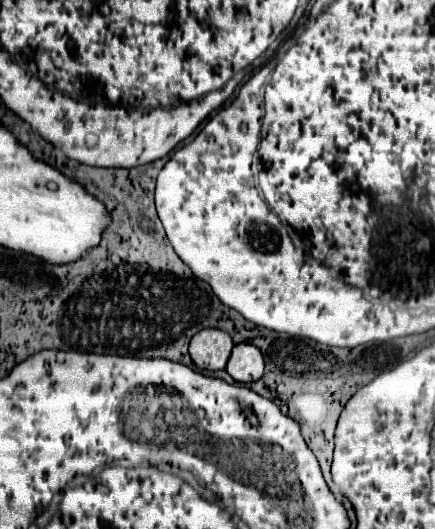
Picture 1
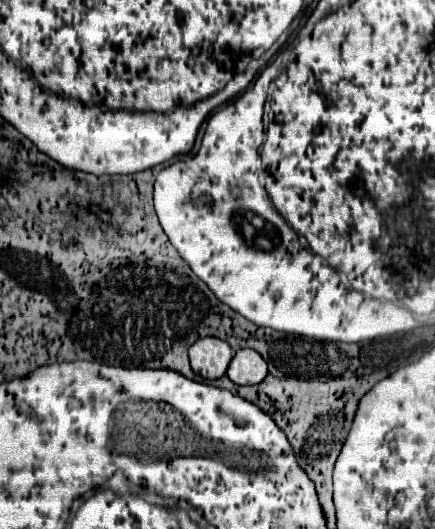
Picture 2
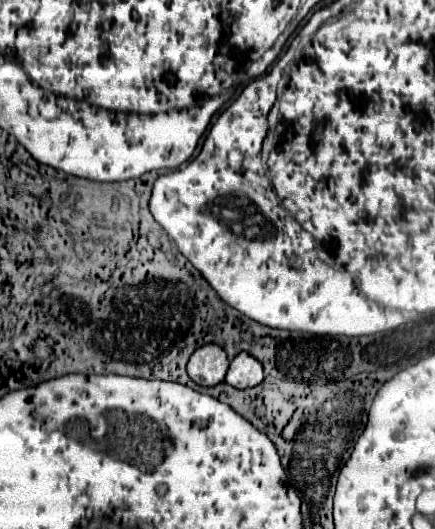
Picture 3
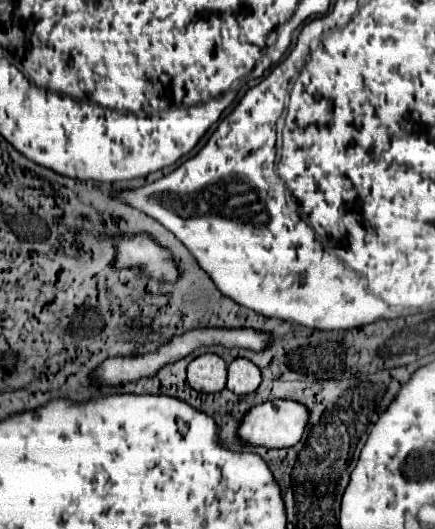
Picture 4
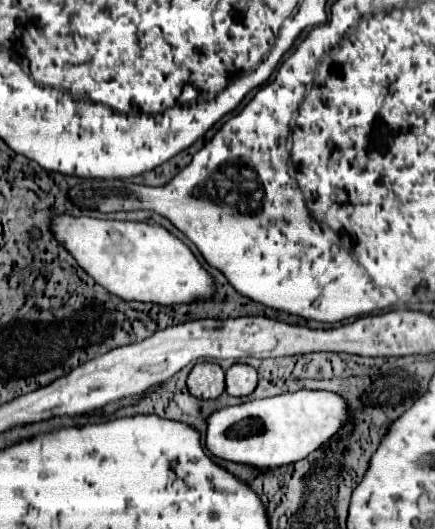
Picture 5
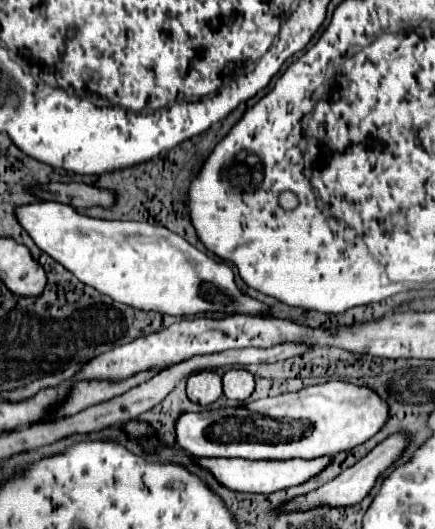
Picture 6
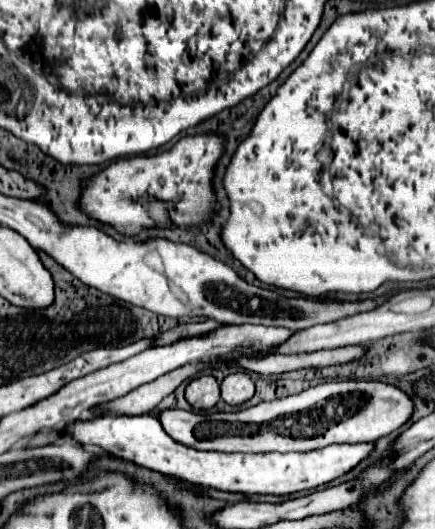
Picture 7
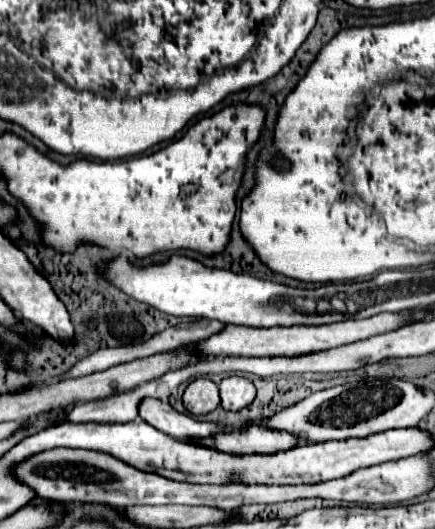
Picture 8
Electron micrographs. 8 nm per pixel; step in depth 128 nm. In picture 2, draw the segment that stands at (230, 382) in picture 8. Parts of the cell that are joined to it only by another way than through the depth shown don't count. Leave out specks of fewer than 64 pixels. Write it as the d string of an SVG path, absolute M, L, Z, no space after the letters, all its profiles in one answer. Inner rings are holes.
M240 350L240 352L234 354L226 374L238 386L260 384L266 376L266 362L254 350Z

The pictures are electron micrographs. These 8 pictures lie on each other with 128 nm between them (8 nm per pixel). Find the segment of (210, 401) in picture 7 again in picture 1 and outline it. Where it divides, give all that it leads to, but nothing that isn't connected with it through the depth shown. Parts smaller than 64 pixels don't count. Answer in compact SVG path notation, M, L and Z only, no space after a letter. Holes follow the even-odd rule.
M206 328L190 340L190 358L202 370L224 370L232 346L232 338L226 332Z

